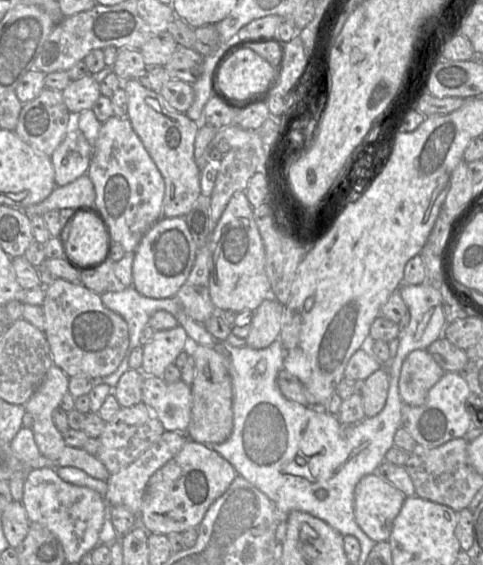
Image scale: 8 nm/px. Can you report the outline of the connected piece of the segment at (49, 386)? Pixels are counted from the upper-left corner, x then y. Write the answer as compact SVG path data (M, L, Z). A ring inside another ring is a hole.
M52 365L42 383L24 404L25 411L33 418L31 429L39 452L50 460L60 457L65 445L62 433L53 422L54 410L68 393L69 377L57 366Z

